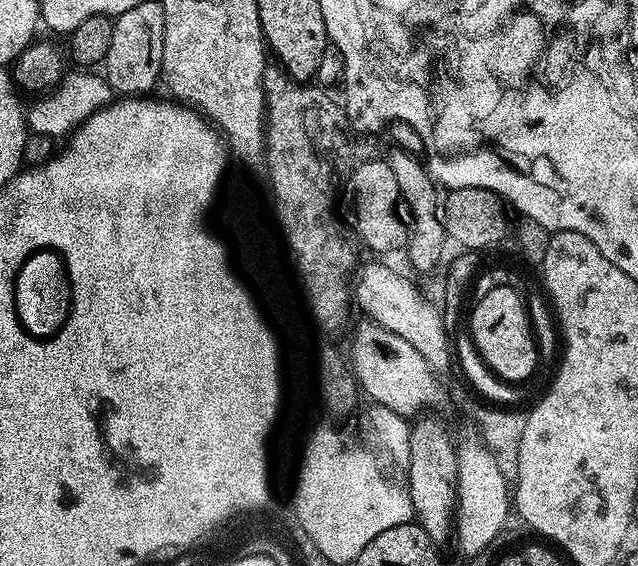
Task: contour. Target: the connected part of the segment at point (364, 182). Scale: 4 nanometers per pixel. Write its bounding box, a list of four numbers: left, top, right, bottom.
[343,159,407,252]

